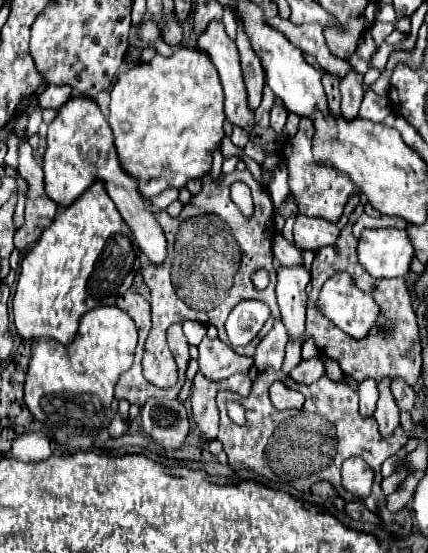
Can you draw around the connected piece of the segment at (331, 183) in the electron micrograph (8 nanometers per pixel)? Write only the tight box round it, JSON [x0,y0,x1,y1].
[281,118,357,222]

